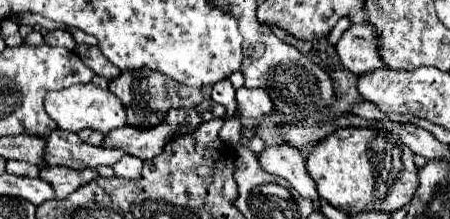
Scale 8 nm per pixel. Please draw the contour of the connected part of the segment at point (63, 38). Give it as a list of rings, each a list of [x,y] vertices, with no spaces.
[[[57,29],[57,31],[47,33],[45,35],[45,43],[47,45],[53,45],[53,47],[65,47],[69,51],[73,51],[73,47],[75,47],[75,41],[73,41],[71,33],[65,31],[65,29]]]

